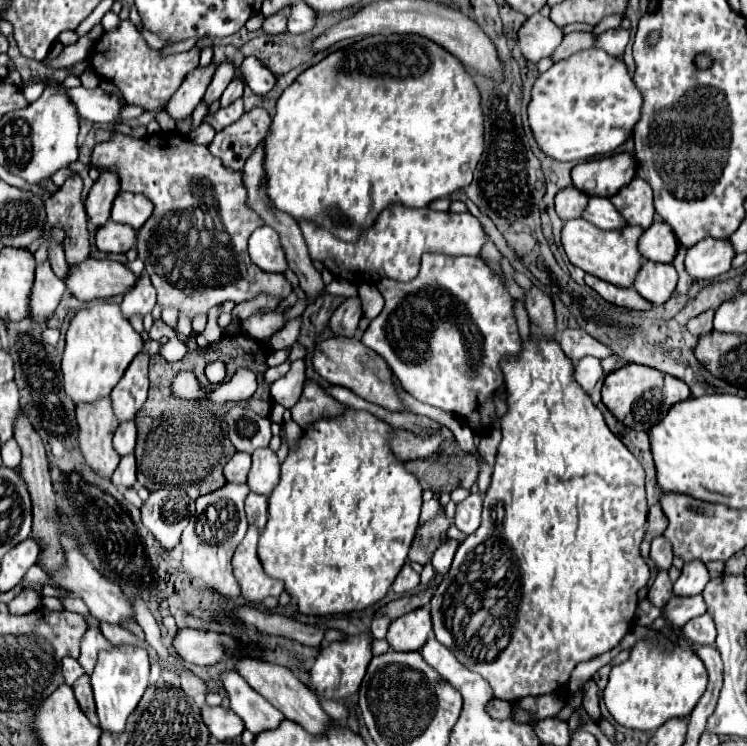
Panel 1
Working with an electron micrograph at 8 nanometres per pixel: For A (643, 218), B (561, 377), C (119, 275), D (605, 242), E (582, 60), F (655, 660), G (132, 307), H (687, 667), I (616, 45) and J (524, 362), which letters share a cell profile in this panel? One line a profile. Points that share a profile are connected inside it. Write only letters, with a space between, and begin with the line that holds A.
A
B J
C
D
E
F H
G
I

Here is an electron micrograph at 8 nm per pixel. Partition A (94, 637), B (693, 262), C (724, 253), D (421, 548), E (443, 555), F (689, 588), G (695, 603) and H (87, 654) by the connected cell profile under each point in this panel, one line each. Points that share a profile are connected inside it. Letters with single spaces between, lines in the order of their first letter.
A H
B C
D
E
F
G

